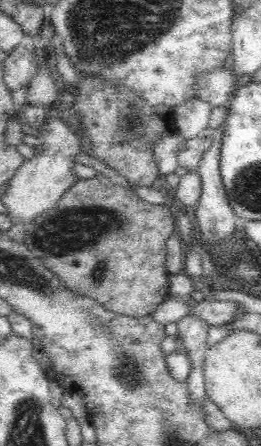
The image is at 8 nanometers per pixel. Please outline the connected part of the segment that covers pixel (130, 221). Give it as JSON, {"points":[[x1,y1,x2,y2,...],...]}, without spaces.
{"points":[[96,173,92,178,76,179,58,204,38,216,24,232,23,245,49,269,64,289,93,299,116,315,134,319,149,316,170,294,170,274,164,267,166,242,177,235,177,227,168,206,148,203,129,188,112,183,102,173]]}

